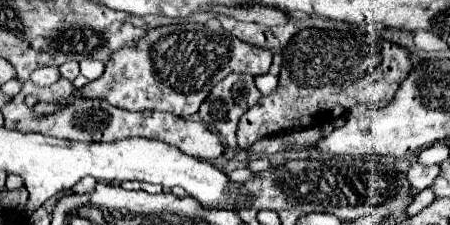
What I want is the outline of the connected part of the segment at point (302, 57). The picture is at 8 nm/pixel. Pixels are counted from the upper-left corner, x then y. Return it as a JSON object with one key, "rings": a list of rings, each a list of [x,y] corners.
{"rings":[[[302,29],[282,49],[282,69],[276,91],[262,95],[258,105],[242,115],[236,133],[238,145],[250,147],[262,137],[330,123],[358,103],[374,107],[386,105],[410,69],[408,51],[374,33]]]}

